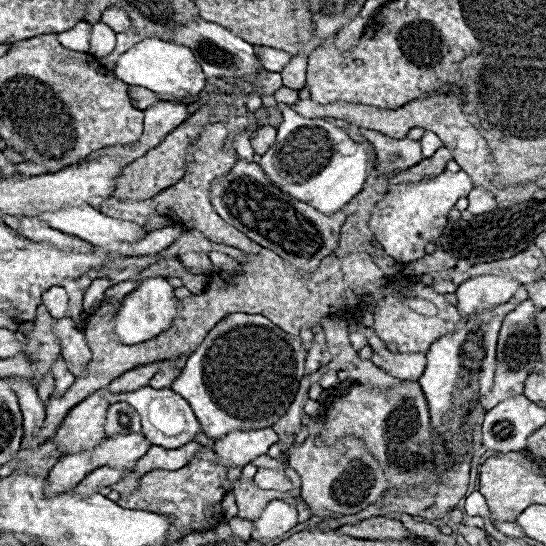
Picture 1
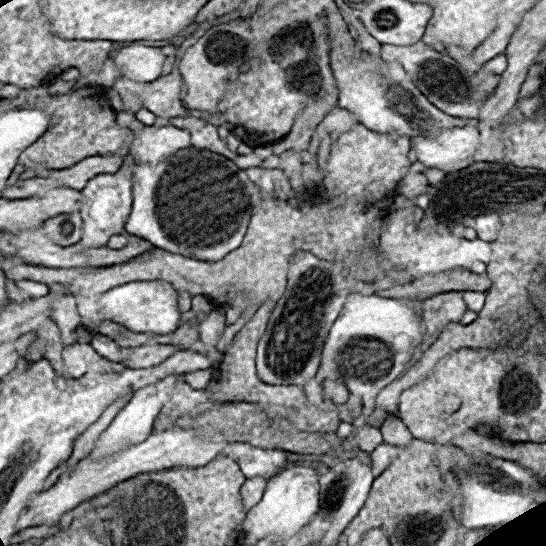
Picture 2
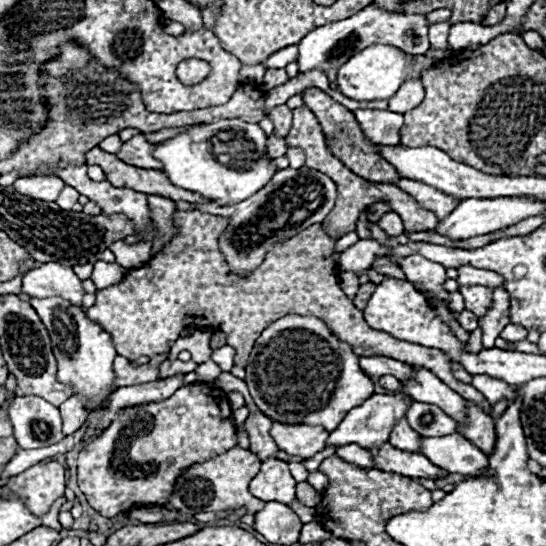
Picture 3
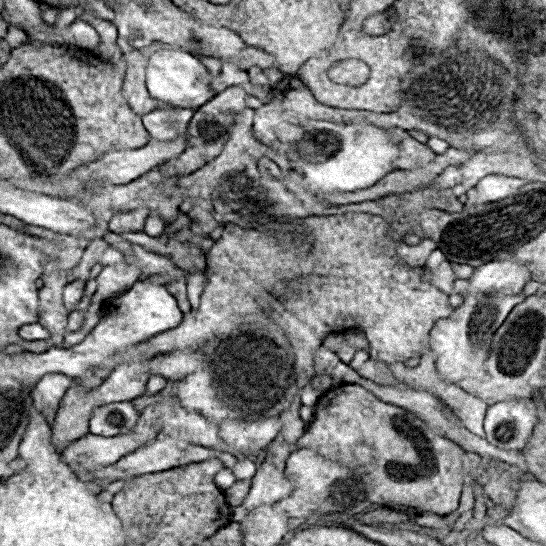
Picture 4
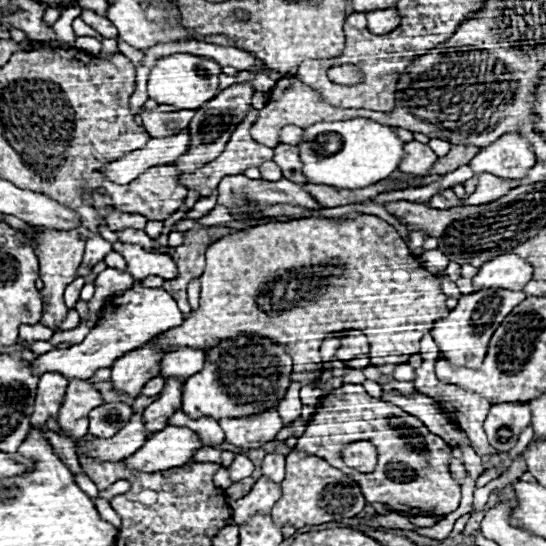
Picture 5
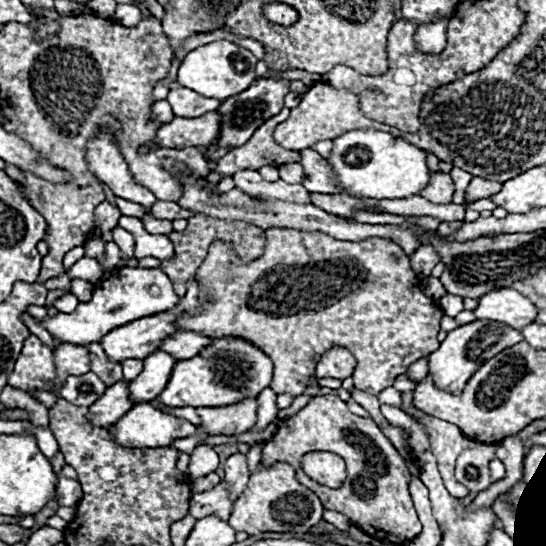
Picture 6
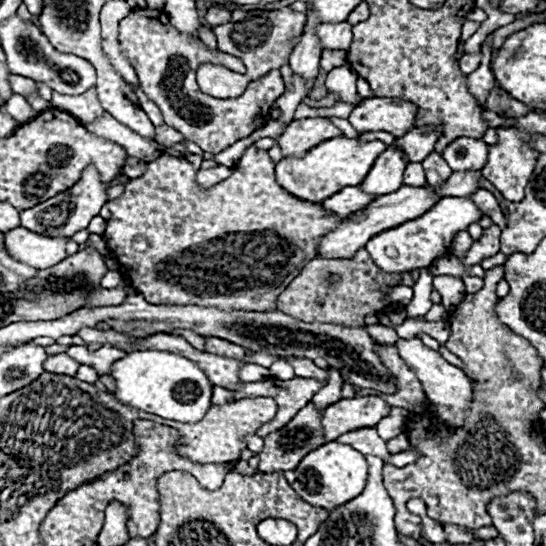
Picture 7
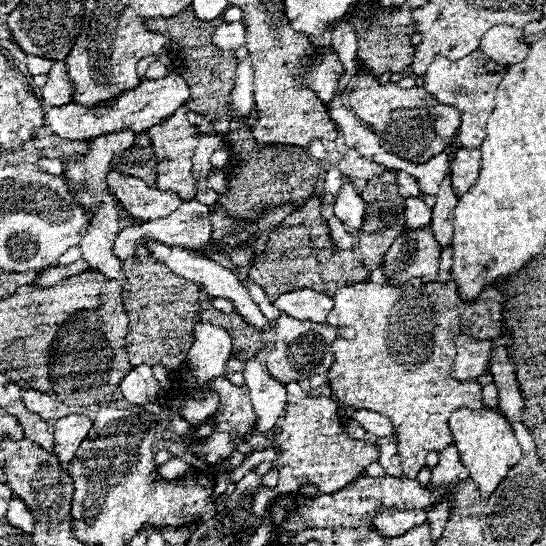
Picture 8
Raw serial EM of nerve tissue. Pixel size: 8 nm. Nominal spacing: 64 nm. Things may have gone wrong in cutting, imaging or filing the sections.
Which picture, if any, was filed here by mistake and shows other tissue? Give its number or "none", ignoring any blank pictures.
8

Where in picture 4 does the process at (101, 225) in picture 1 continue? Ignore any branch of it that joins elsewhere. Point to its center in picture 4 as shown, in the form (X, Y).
(59, 216)

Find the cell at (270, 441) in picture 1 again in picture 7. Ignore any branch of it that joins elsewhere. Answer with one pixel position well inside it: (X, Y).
(299, 135)

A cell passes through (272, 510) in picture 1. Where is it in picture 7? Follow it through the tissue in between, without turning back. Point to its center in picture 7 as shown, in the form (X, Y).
(333, 5)

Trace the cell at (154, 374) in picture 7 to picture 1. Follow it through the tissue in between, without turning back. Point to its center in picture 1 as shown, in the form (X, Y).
(313, 161)

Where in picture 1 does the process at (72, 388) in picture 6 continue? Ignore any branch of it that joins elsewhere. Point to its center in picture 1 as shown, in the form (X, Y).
(122, 420)

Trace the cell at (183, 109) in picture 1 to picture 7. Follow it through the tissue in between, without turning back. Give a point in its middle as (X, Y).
(365, 439)

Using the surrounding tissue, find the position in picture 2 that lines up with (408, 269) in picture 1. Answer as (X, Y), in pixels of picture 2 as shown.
(389, 205)

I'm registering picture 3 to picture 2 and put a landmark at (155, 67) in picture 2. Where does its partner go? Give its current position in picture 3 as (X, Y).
(263, 510)

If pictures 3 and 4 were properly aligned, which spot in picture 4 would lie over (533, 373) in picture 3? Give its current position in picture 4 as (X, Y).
(12, 373)

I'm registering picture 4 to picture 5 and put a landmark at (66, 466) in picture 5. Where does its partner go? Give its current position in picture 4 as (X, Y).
(66, 466)

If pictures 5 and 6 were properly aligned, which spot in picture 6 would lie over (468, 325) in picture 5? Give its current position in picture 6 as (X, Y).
(457, 357)

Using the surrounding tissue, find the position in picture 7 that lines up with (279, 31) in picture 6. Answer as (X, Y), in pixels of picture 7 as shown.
(274, 516)

